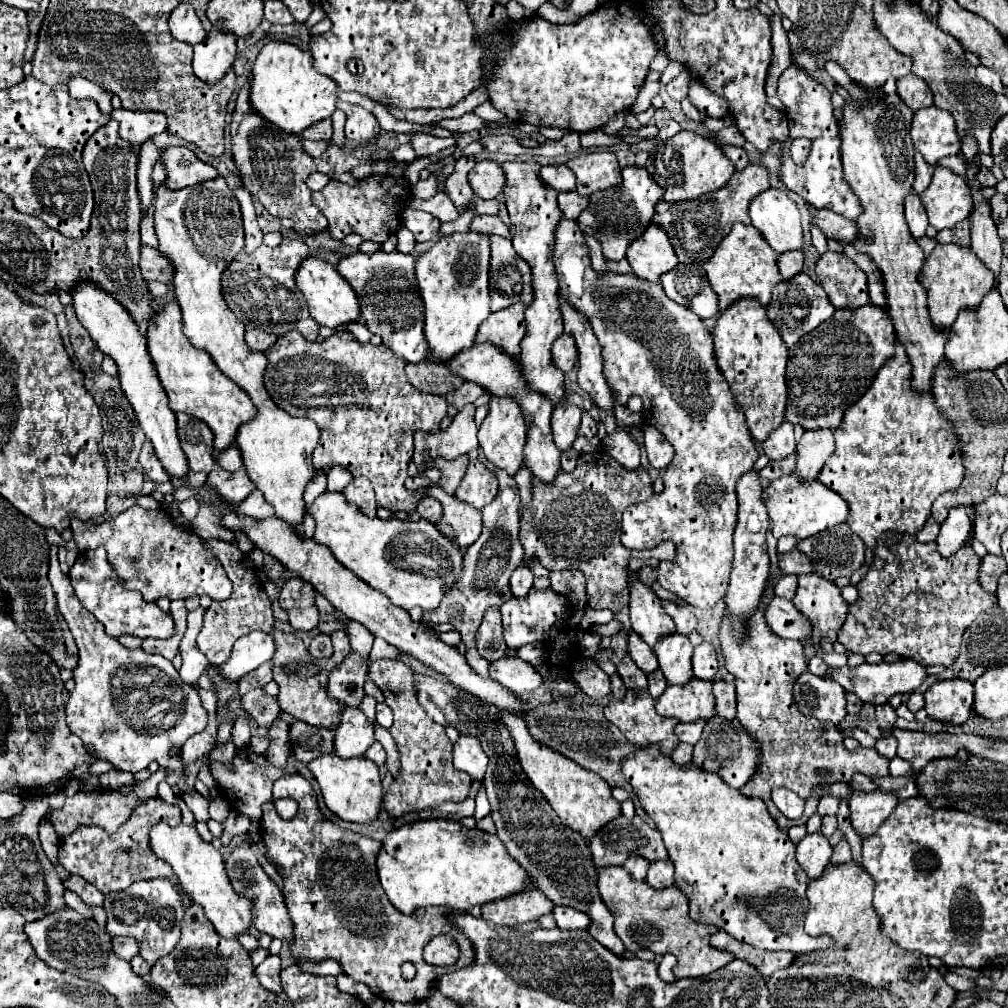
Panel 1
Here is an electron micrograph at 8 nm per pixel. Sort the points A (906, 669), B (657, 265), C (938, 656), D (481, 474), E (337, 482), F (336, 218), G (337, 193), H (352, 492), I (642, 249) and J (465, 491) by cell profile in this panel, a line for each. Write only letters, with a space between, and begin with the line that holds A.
A
B I
C
D J
E
F G
H

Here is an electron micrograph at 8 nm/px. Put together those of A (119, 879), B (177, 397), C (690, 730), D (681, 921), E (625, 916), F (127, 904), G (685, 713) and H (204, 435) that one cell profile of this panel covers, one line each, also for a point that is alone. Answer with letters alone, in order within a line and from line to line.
A
B
C
D E
F
G
H

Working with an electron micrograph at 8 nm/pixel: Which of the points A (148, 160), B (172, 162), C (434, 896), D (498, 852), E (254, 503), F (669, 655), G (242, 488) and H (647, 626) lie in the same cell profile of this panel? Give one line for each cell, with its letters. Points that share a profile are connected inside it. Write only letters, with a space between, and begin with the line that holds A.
A
B
C D
E
F
G
H

